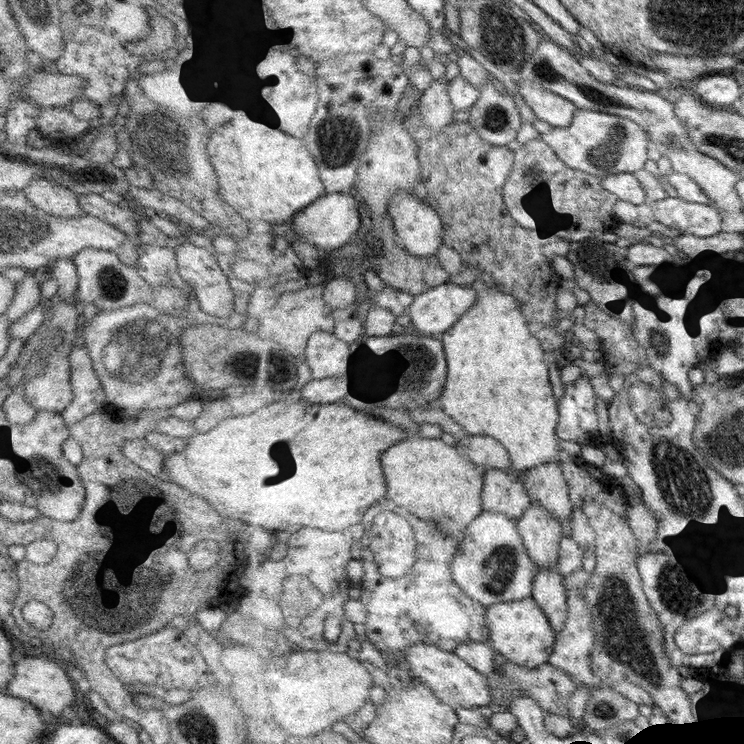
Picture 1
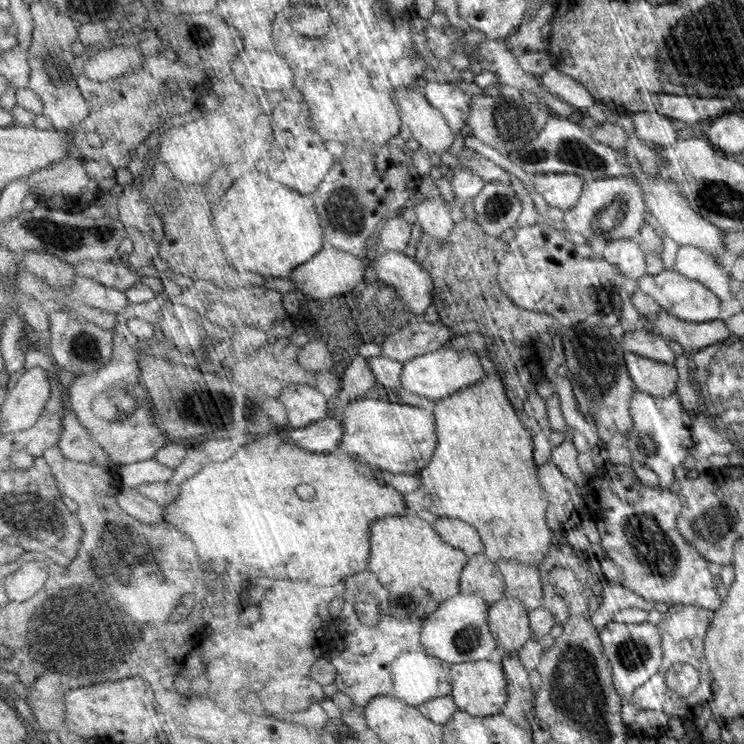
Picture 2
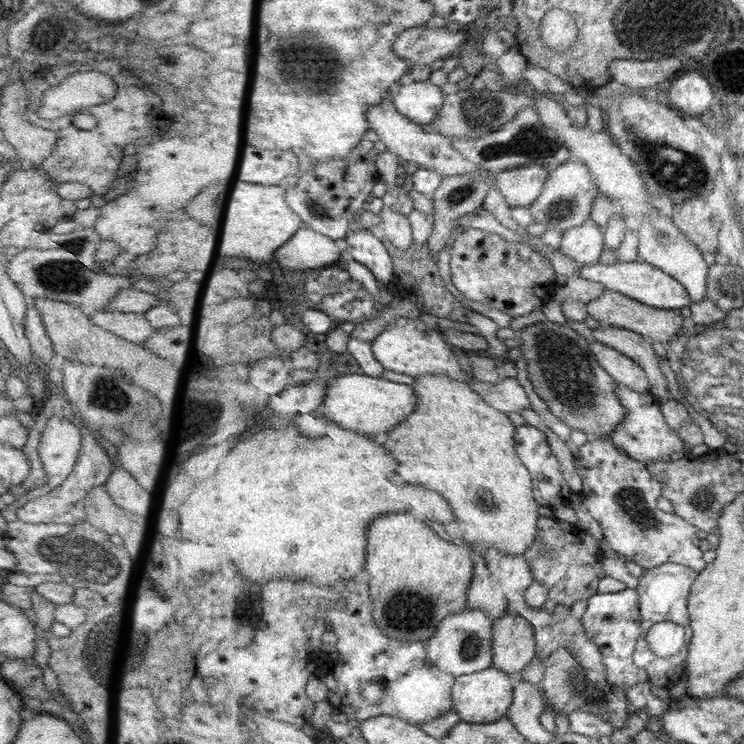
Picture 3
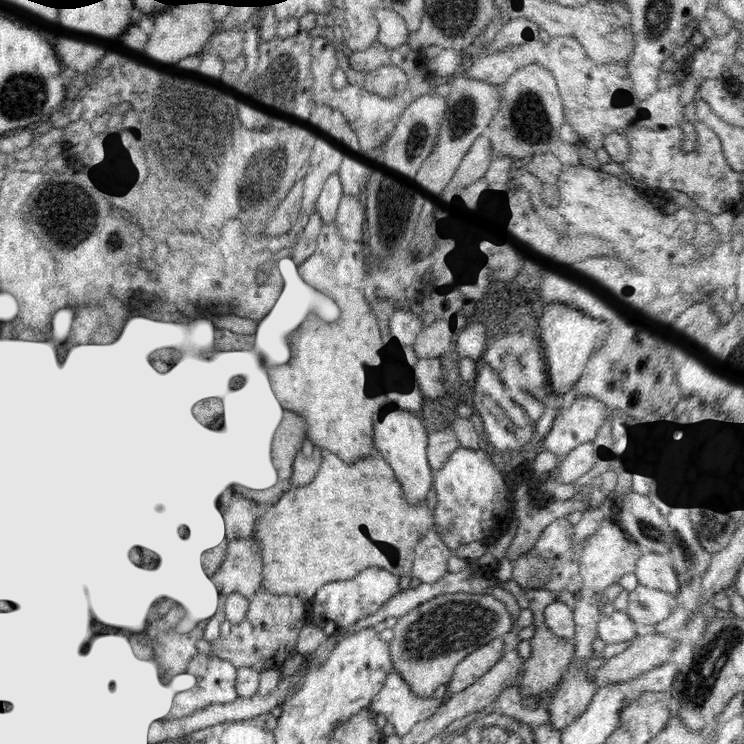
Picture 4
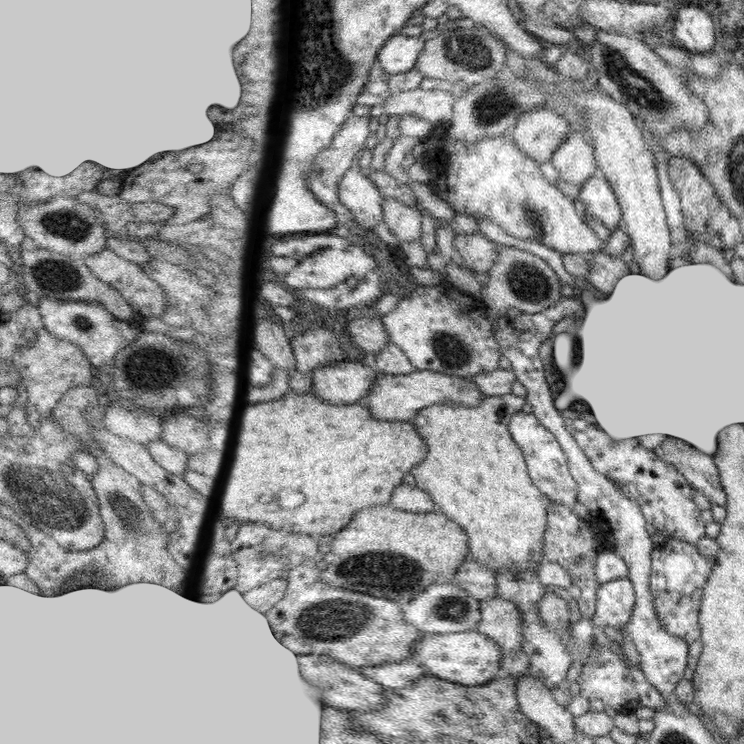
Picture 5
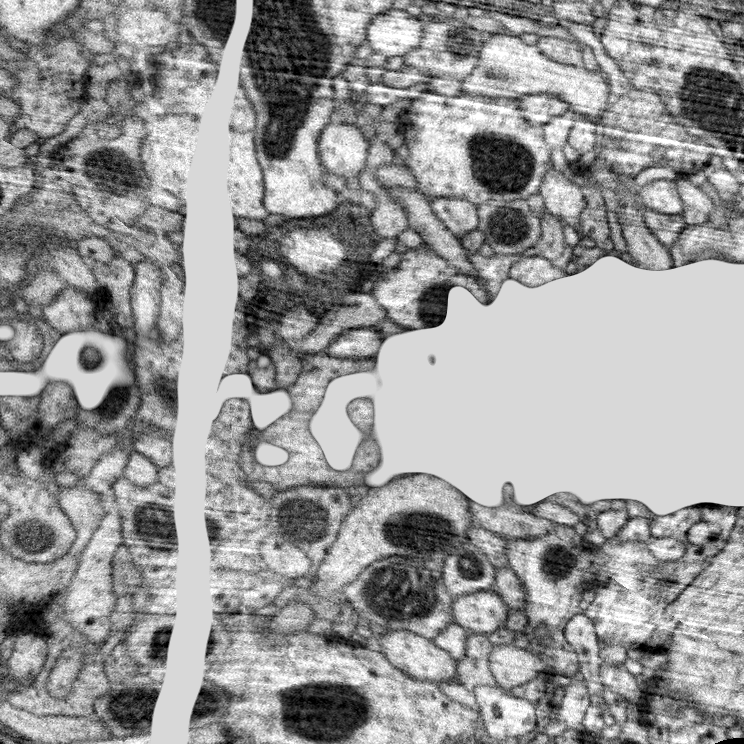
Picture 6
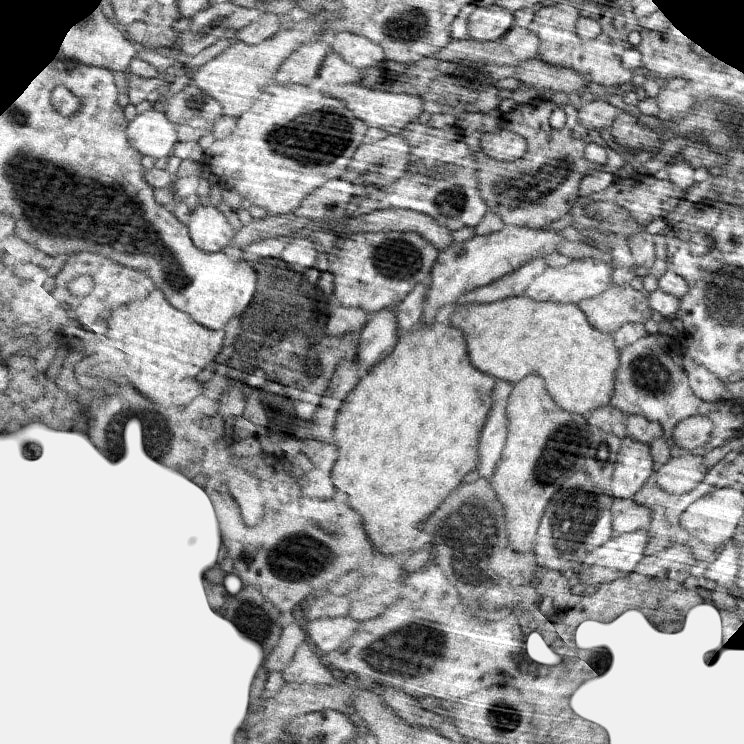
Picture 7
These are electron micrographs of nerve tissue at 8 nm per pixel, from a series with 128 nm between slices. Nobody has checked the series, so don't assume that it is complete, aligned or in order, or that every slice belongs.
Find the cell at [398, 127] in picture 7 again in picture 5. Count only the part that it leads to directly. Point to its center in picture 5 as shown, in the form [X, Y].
[610, 275]

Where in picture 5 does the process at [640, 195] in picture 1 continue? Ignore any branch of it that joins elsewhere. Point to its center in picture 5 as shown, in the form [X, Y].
[600, 199]

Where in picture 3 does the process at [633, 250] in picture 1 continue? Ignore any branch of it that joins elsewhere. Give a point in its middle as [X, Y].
[637, 347]

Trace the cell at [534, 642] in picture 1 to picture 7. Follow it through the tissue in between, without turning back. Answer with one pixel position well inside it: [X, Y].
[634, 467]

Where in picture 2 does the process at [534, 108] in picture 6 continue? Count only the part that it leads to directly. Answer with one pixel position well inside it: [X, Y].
[563, 191]

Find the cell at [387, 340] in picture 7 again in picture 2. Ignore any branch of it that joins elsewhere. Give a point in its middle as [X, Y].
[327, 435]

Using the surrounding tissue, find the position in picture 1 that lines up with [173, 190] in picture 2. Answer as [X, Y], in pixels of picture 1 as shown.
[169, 134]

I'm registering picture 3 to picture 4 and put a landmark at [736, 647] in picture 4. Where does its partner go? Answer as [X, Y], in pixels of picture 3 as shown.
[630, 112]

